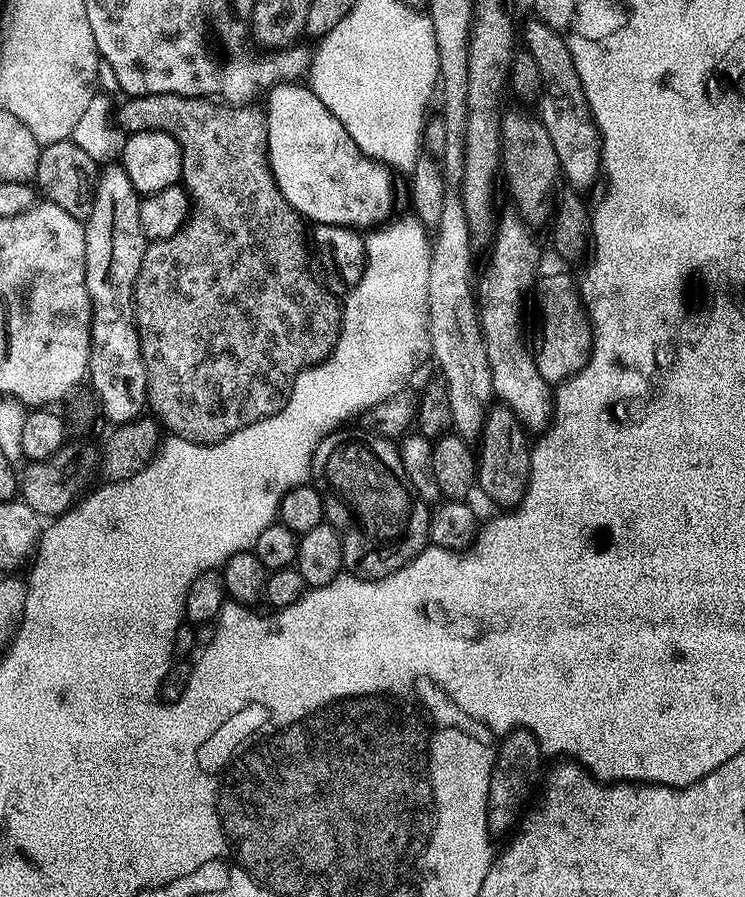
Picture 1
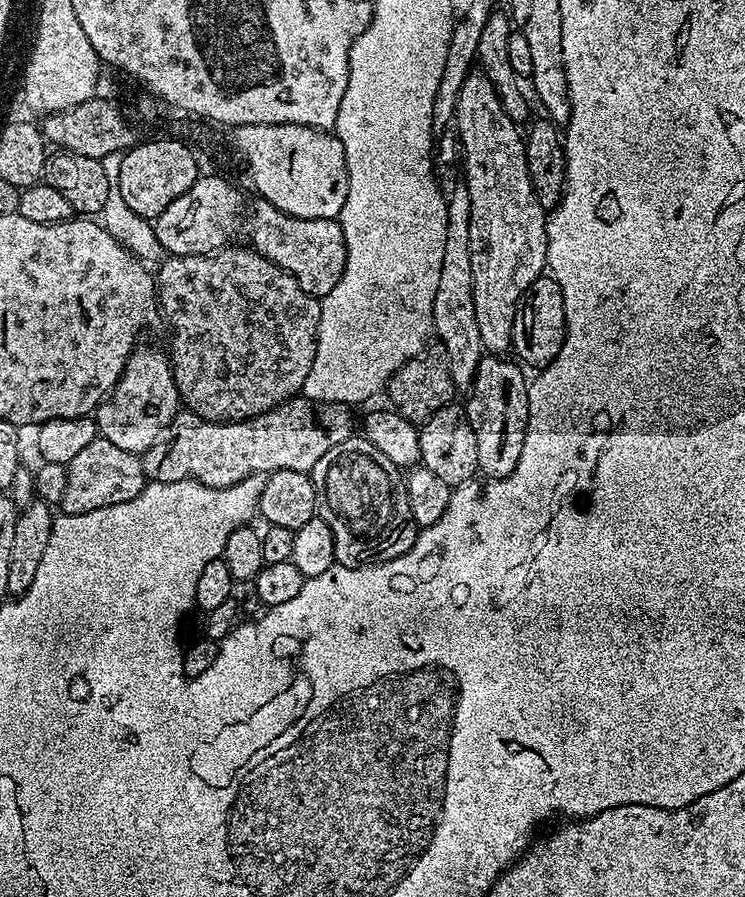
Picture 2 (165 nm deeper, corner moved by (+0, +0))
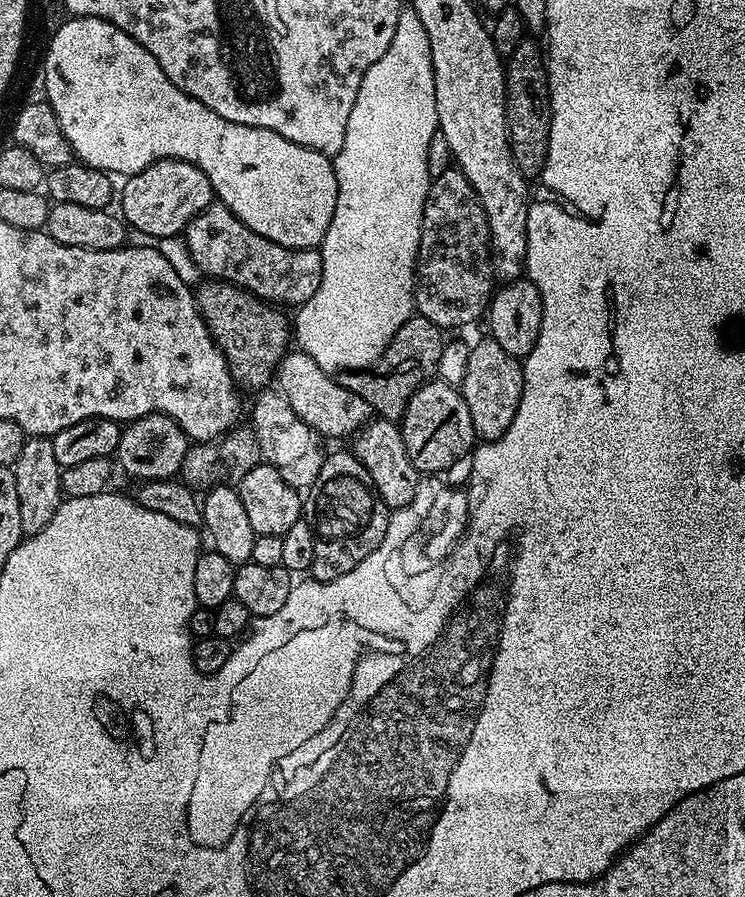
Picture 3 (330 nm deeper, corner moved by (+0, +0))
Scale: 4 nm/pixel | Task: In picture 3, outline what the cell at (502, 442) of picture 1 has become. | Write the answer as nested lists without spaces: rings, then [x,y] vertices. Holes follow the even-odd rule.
[[[491,338],[473,343],[469,350],[469,362],[462,385],[464,401],[470,406],[470,418],[481,441],[502,438],[518,414],[518,402],[524,393],[524,366],[517,357],[506,354],[502,346]]]

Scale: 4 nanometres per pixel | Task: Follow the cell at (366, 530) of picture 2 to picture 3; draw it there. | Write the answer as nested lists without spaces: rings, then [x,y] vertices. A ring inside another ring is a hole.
[[[351,451],[325,455],[321,470],[310,487],[316,503],[314,531],[319,537],[310,569],[313,580],[325,584],[358,566],[382,542],[388,529],[390,509],[372,485],[368,468]]]

